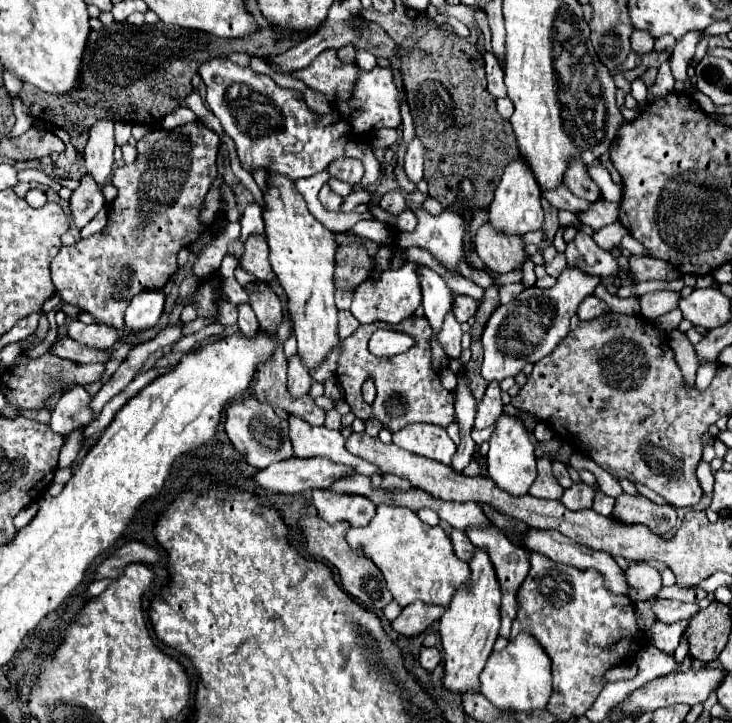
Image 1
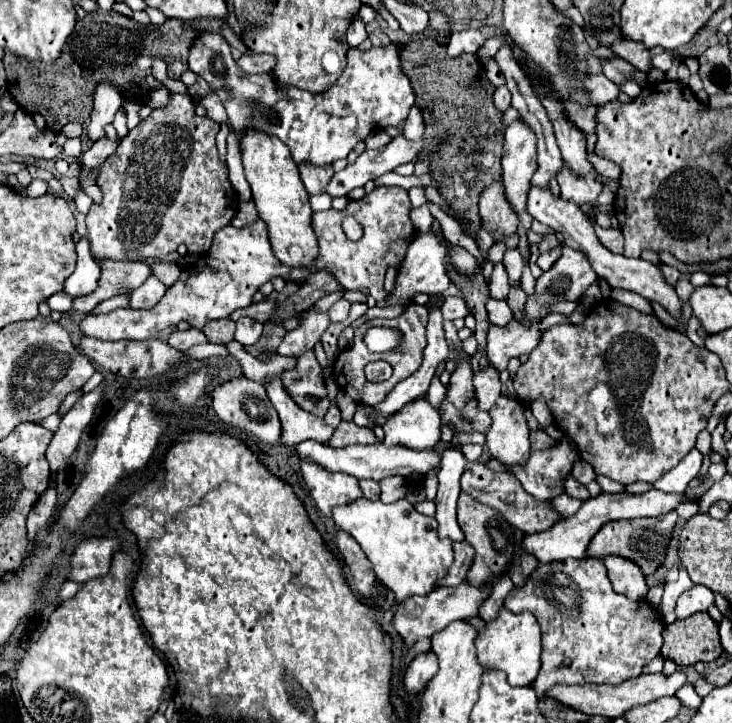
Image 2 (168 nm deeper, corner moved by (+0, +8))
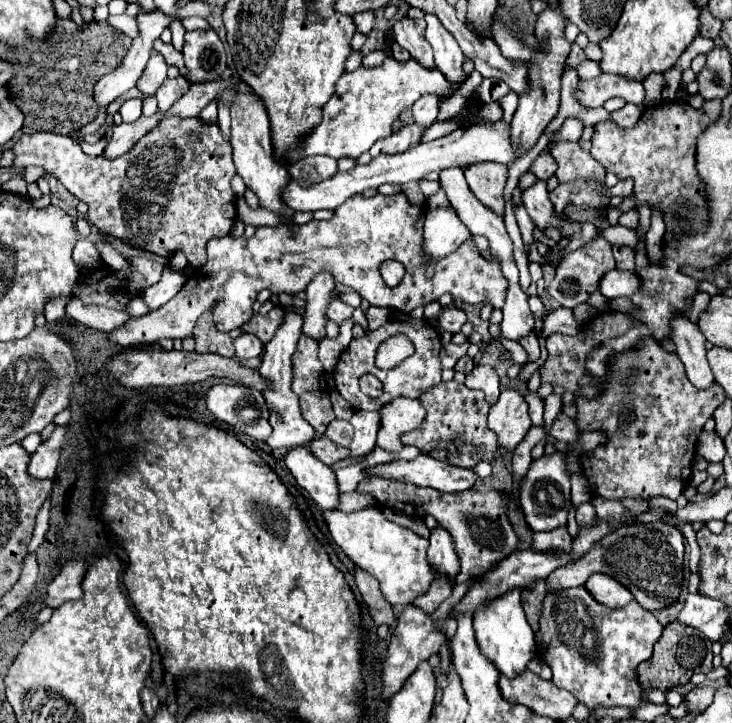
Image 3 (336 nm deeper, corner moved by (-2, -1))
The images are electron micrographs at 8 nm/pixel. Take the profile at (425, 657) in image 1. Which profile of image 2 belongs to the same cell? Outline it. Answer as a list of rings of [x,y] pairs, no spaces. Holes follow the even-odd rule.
[[[432,650],[418,654],[406,670],[406,676],[404,676],[406,690],[408,692],[420,692],[430,682],[430,678],[436,674],[436,670],[438,670],[438,660],[434,658]]]

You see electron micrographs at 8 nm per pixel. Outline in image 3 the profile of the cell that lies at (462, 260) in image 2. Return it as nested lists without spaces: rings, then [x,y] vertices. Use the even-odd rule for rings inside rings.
[[[404,193],[396,195],[374,195],[374,197],[364,197],[364,195],[352,195],[352,199],[344,201],[334,211],[334,217],[330,221],[310,221],[306,225],[296,225],[296,231],[288,231],[288,227],[278,225],[278,227],[258,227],[256,235],[246,239],[246,237],[220,237],[220,239],[210,239],[208,241],[208,263],[200,269],[204,273],[190,273],[186,285],[182,291],[176,293],[176,299],[170,299],[164,307],[150,311],[144,317],[130,319],[130,323],[114,329],[108,333],[108,339],[112,343],[118,343],[122,347],[136,347],[142,343],[158,343],[162,339],[184,339],[192,335],[192,329],[196,325],[196,319],[212,309],[214,313],[214,323],[220,331],[232,331],[242,327],[250,317],[252,317],[252,305],[256,301],[258,291],[270,289],[272,293],[288,293],[296,295],[306,289],[306,285],[312,281],[314,275],[320,271],[328,271],[334,275],[336,283],[348,285],[354,291],[358,291],[364,299],[370,301],[374,307],[386,307],[402,313],[410,313],[412,309],[436,301],[440,295],[450,293],[452,299],[460,299],[468,305],[484,305],[490,303],[494,309],[502,309],[504,299],[506,299],[506,289],[508,289],[508,279],[504,279],[504,273],[500,271],[500,263],[496,263],[496,255],[490,255],[490,259],[484,259],[478,253],[478,247],[472,239],[466,239],[452,255],[444,259],[430,259],[424,253],[424,239],[422,239],[422,225],[418,225],[418,219],[424,223],[424,213],[422,209],[414,207],[404,199]],[[386,259],[400,261],[406,269],[404,279],[396,287],[388,287],[378,271],[380,263]]]

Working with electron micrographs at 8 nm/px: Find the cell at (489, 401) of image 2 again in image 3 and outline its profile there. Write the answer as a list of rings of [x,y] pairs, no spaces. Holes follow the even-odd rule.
[[[476,365],[468,375],[466,375],[466,387],[470,389],[480,389],[486,395],[486,401],[490,405],[496,403],[500,395],[500,383],[498,375],[490,365]]]

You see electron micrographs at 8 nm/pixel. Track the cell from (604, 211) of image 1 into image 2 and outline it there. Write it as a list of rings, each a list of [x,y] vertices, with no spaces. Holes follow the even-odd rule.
[[[566,164],[558,174],[558,184],[562,190],[562,198],[576,202],[578,206],[594,202],[598,198],[598,194],[602,192],[602,182],[596,174],[578,176]]]

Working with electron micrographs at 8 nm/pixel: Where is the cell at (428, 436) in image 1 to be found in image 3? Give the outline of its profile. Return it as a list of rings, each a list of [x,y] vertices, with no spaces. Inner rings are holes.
[[[392,399],[380,409],[380,431],[378,431],[378,445],[386,451],[400,451],[400,435],[408,433],[424,421],[424,407],[418,399]]]

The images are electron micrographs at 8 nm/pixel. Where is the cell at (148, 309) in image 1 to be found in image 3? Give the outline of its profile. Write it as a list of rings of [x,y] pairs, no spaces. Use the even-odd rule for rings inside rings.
[[[166,265],[164,271],[162,271],[160,281],[156,285],[148,287],[142,293],[142,299],[146,301],[146,305],[150,307],[150,311],[154,311],[154,309],[162,307],[164,303],[168,303],[182,289],[182,285],[186,283],[186,279],[188,277],[184,273],[180,273],[180,271],[172,269],[170,265]]]

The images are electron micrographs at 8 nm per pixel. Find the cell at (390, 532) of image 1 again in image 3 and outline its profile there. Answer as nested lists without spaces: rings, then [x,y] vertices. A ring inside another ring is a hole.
[[[366,507],[352,513],[322,511],[334,543],[350,557],[356,567],[374,575],[380,591],[390,605],[410,605],[418,595],[424,595],[436,577],[426,561],[428,541],[414,531],[388,521],[380,507]]]

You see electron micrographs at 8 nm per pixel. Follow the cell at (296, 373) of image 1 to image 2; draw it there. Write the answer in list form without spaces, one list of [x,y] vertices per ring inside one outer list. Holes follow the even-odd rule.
[[[306,312],[300,316],[300,326],[292,332],[286,332],[282,344],[278,346],[278,354],[282,356],[302,356],[310,352],[314,344],[320,340],[322,332],[328,328],[330,318],[326,312]]]

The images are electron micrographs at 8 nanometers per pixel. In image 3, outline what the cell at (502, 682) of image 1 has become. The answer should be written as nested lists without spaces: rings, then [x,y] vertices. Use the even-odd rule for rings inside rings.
[[[514,587],[512,591],[506,591],[504,595],[488,601],[486,605],[480,605],[474,613],[474,631],[480,645],[480,651],[496,665],[496,669],[506,675],[508,679],[522,673],[528,665],[528,661],[536,653],[534,643],[534,631],[526,621],[524,609],[520,605],[520,587]]]

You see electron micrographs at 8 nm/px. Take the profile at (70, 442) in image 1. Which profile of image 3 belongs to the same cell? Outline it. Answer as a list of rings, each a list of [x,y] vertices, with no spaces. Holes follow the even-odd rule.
[[[56,427],[52,437],[44,441],[32,455],[28,463],[28,475],[34,479],[52,479],[58,467],[58,451],[66,439],[68,429],[66,427]]]

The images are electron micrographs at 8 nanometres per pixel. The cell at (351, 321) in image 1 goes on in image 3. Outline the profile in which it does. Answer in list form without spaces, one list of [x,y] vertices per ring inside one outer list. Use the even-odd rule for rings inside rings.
[[[334,299],[330,305],[328,305],[328,319],[332,319],[332,321],[336,321],[338,325],[344,321],[344,319],[348,319],[350,315],[352,315],[352,307],[350,305],[346,305],[346,303],[342,303],[340,299]]]

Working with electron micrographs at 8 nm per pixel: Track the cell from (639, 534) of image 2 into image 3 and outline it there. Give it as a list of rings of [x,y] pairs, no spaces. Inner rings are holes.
[[[662,521],[620,527],[608,533],[604,539],[596,541],[592,549],[576,563],[568,563],[568,567],[552,571],[552,575],[546,579],[546,591],[580,587],[592,573],[604,573],[628,587],[634,599],[648,611],[666,609],[678,601],[680,587],[684,583],[684,537],[676,527]]]

